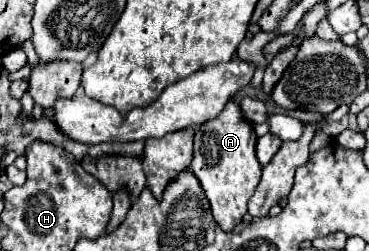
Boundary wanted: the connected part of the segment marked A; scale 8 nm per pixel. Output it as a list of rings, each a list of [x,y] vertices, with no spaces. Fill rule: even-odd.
[[[235,100],[227,102],[227,108],[215,118],[201,124],[195,132],[195,156],[191,160],[191,172],[199,178],[209,202],[215,222],[223,230],[233,230],[247,212],[247,202],[253,196],[261,180],[261,164],[255,156],[257,134],[253,124],[243,120],[239,104]]]

